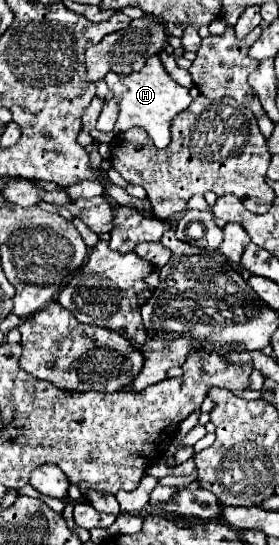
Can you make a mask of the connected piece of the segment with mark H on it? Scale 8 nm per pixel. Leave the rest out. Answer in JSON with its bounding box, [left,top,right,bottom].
[104,55,192,149]

